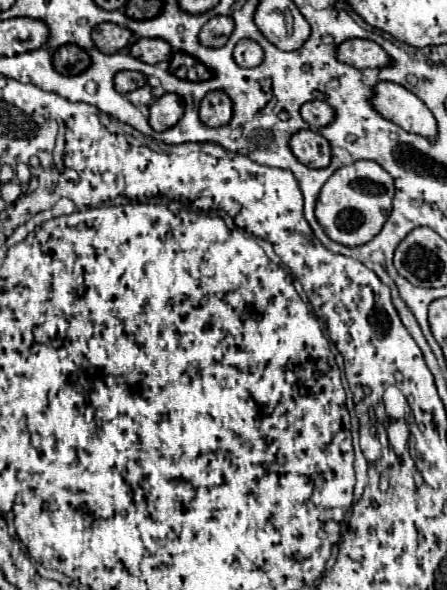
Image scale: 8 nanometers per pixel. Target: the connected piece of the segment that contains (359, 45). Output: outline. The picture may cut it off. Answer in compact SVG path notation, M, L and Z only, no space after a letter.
M349 39L339 45L337 57L357 69L383 69L391 65L391 57L383 47L367 39Z

